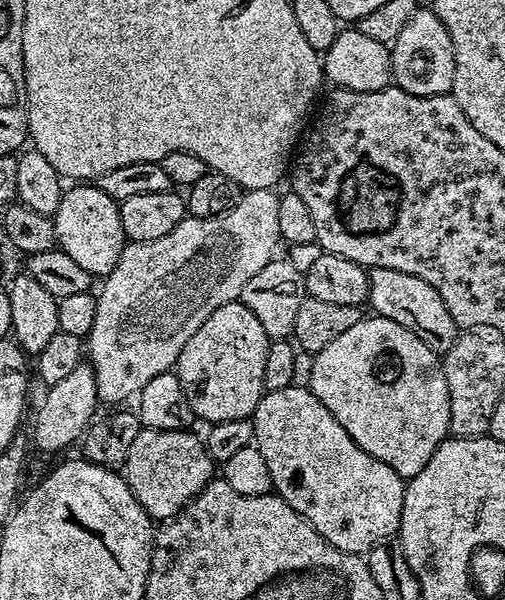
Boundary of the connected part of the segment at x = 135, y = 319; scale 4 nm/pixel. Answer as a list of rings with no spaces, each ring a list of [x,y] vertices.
[[[253,189],[244,192],[221,215],[187,215],[181,223],[177,223],[177,227],[173,227],[173,231],[169,231],[169,235],[161,235],[161,239],[124,244],[117,267],[102,278],[100,285],[103,286],[97,289],[97,316],[85,338],[85,353],[90,367],[95,370],[100,402],[108,401],[111,407],[127,403],[130,397],[132,400],[143,390],[149,379],[172,372],[185,343],[193,339],[197,327],[201,327],[201,323],[205,323],[205,319],[209,319],[217,307],[238,301],[241,291],[245,291],[245,283],[249,283],[249,279],[253,279],[261,267],[276,260],[275,248],[281,245],[281,226],[277,223],[279,198],[280,194],[275,189]]]

